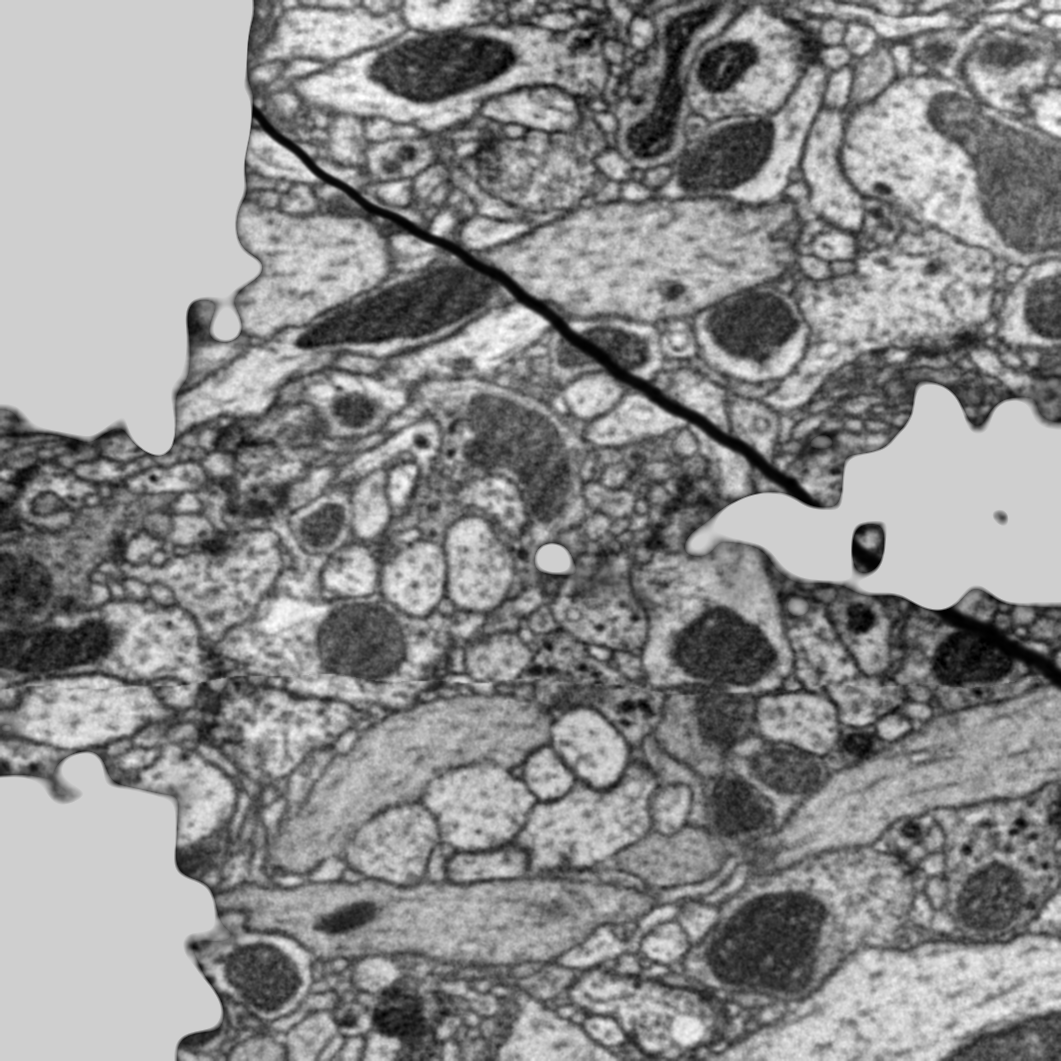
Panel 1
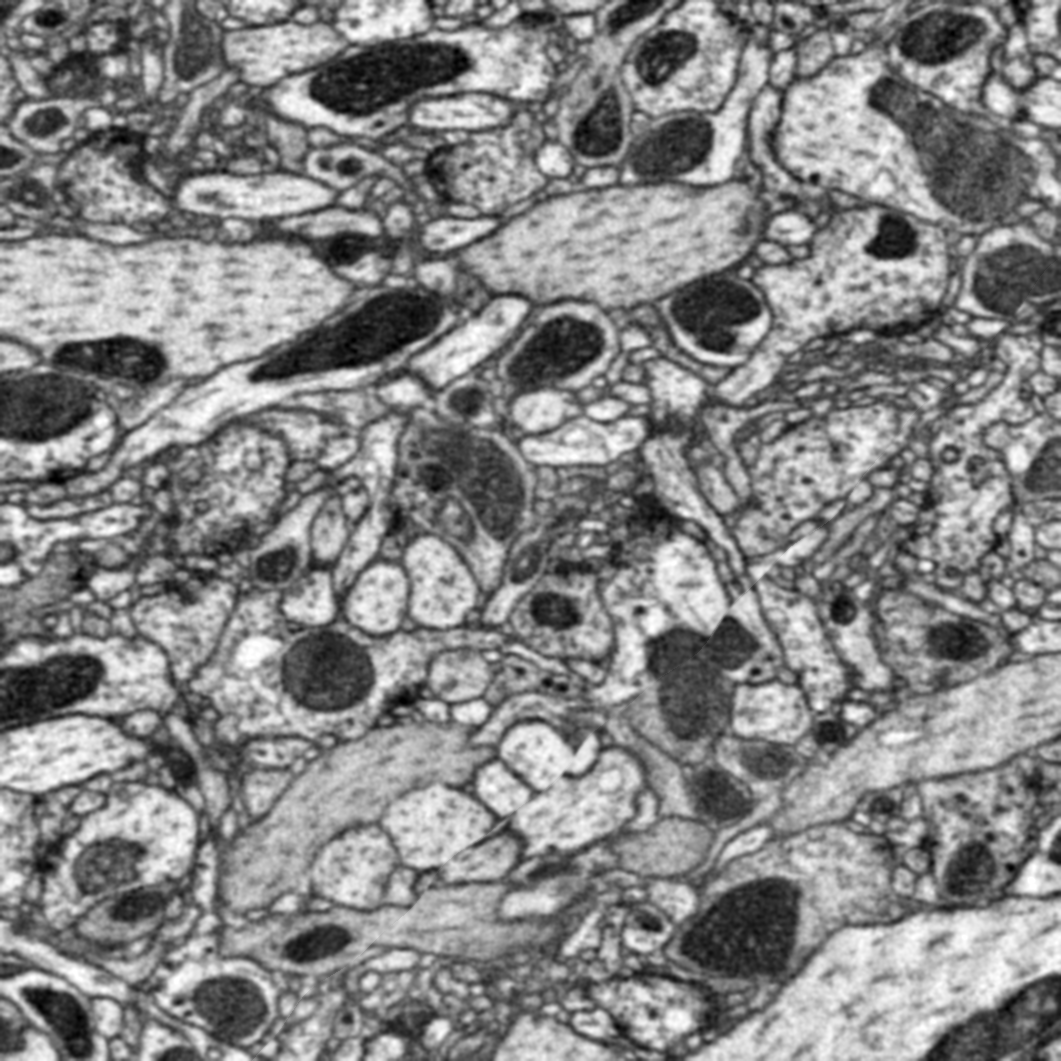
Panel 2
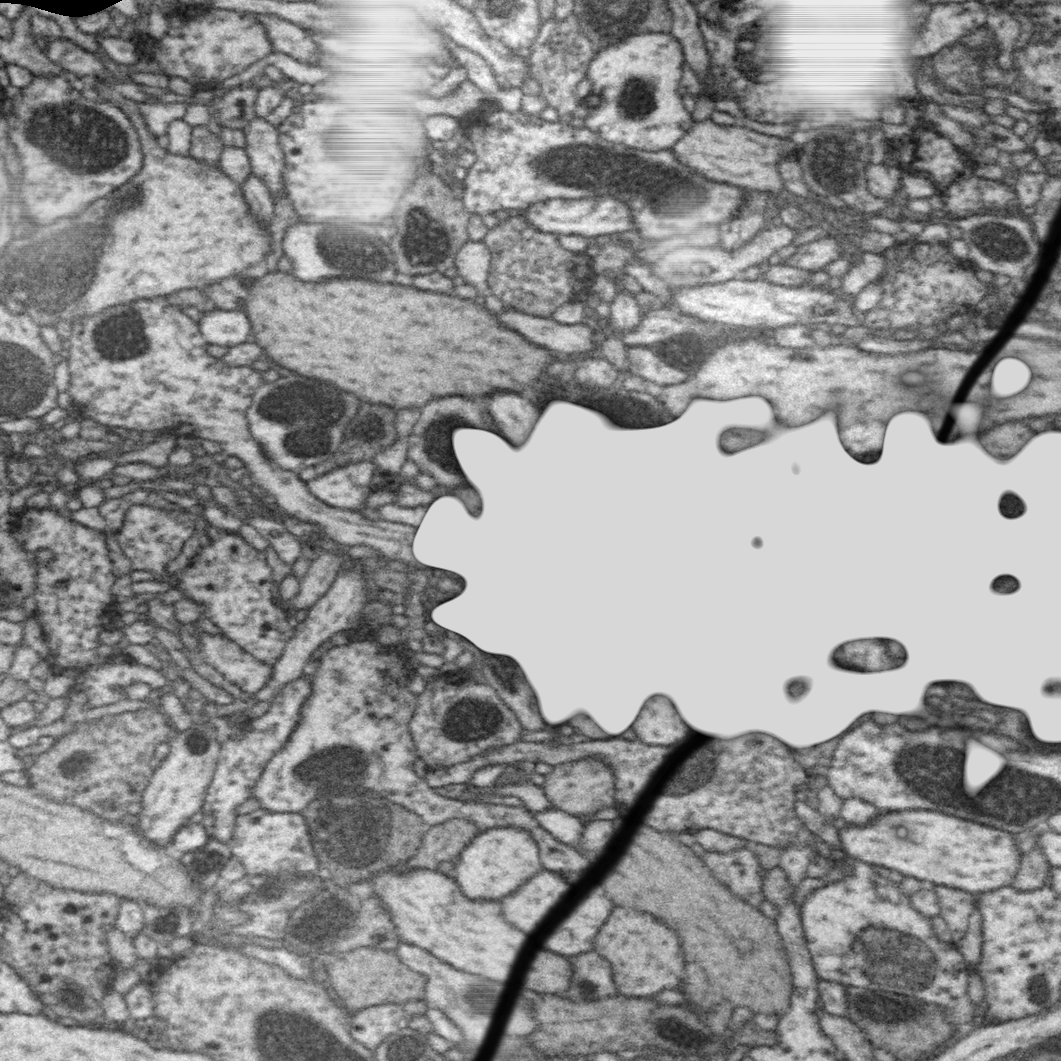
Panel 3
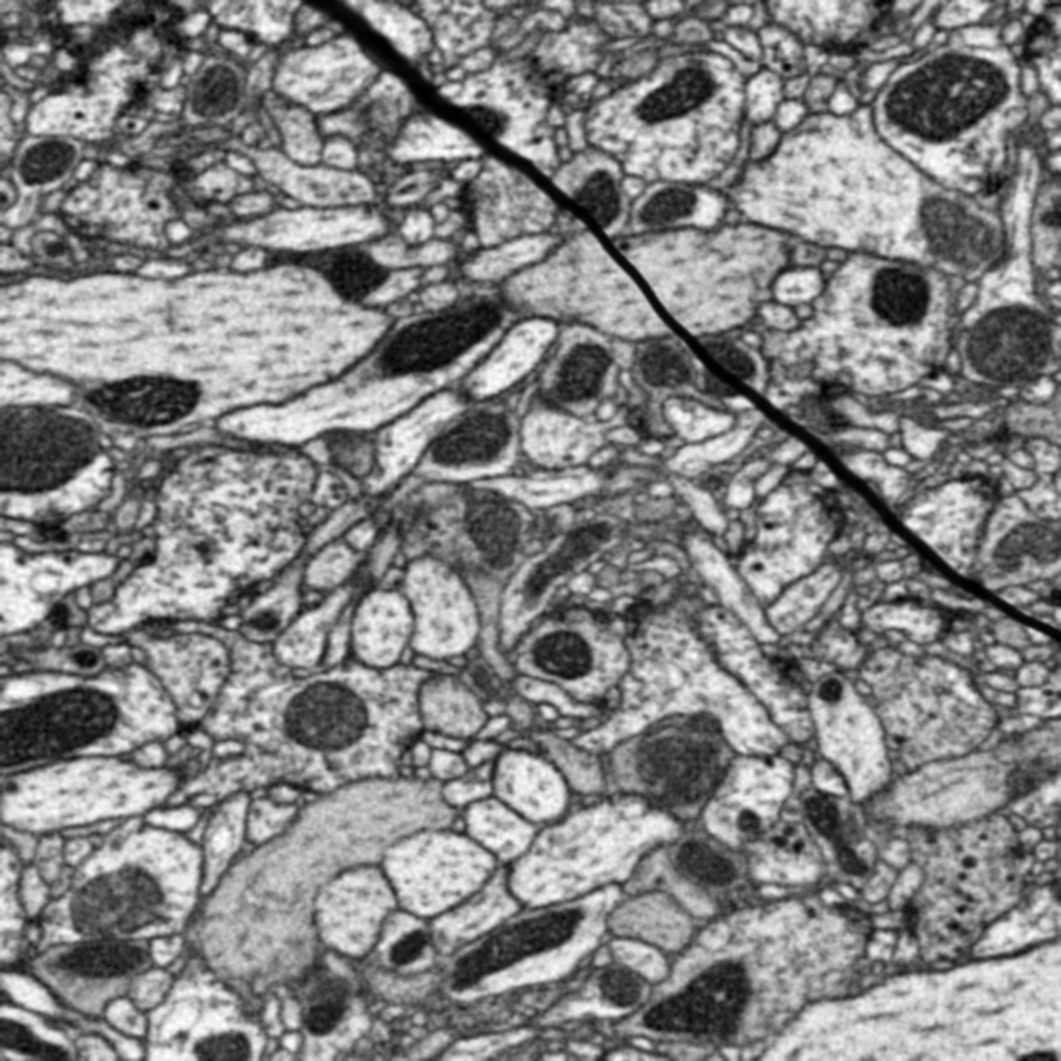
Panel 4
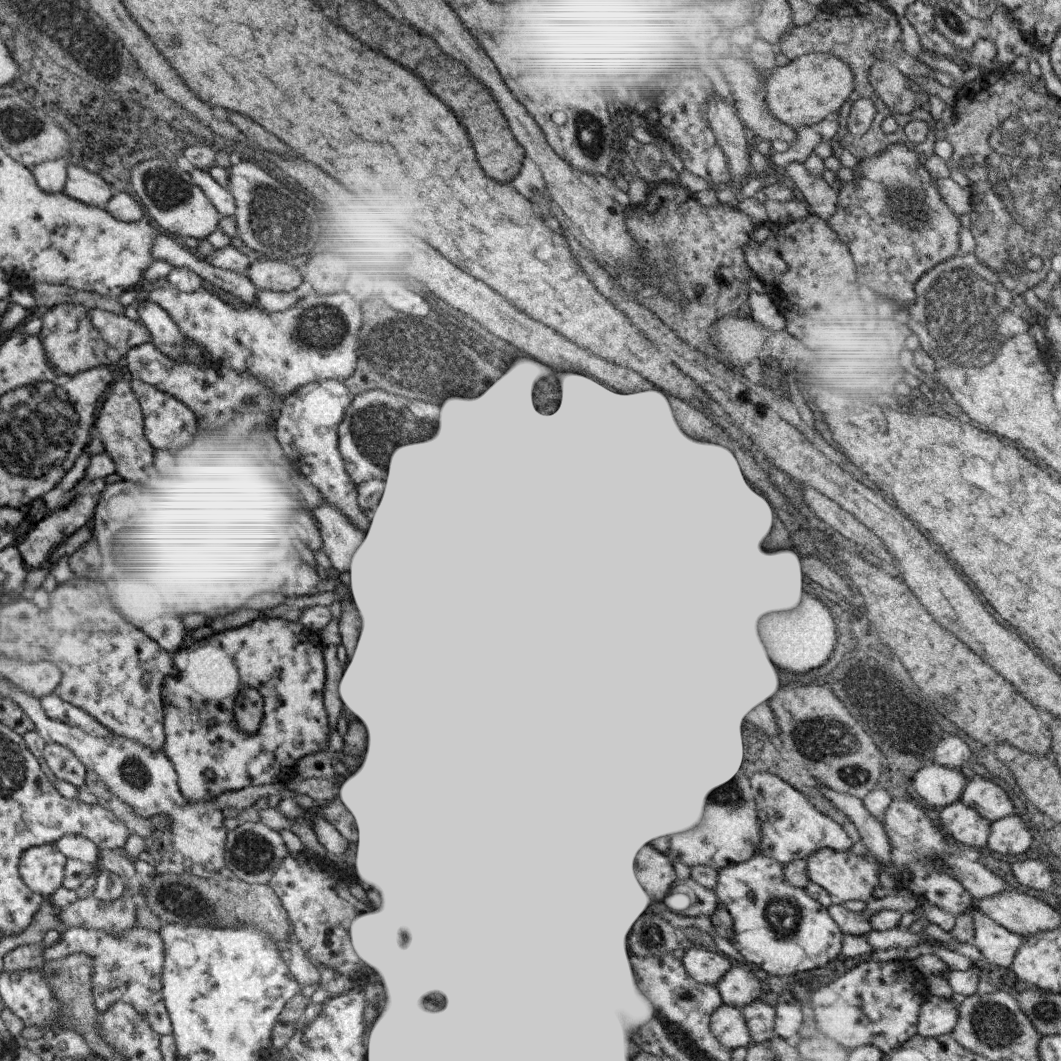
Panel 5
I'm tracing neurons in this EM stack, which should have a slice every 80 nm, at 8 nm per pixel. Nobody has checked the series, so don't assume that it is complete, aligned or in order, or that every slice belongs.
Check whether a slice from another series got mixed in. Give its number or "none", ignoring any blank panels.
5

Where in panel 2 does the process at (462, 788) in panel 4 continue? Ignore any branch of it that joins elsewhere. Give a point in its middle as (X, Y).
(675, 626)

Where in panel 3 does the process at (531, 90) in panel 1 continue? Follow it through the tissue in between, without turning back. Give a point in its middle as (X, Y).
(596, 216)

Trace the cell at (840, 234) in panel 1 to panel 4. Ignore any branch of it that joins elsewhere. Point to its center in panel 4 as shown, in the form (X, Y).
(801, 287)

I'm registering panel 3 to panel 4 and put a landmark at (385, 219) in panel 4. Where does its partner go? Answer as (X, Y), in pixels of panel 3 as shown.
(653, 293)

